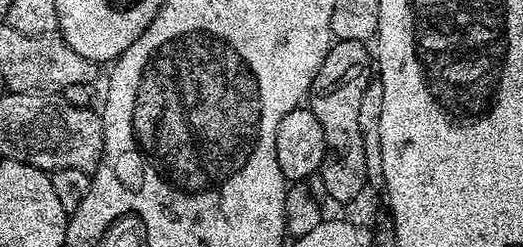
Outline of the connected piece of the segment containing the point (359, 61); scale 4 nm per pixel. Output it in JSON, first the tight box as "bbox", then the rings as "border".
{"bbox":[309,40,373,204],"border":[[[340,40],[332,43],[325,62],[317,70],[311,83],[309,107],[317,122],[321,122],[321,130],[325,130],[325,158],[317,173],[323,179],[323,188],[339,204],[347,204],[362,194],[368,187],[367,167],[365,166],[365,142],[361,142],[361,130],[357,117],[361,107],[361,94],[365,94],[367,85],[373,79],[373,56],[367,53],[368,45],[362,40]]]}

